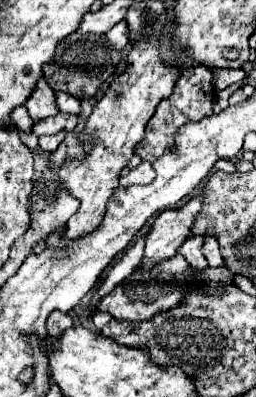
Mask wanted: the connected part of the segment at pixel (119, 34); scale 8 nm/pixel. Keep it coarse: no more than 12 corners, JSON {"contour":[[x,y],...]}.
{"contour":[[118,22],[108,30],[110,46],[124,50],[130,42],[128,22]]}

